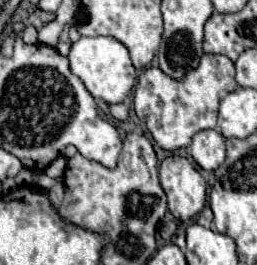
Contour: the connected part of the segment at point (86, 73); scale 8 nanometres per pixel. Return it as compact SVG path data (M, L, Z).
M102 35L100 37L82 37L76 43L72 43L68 59L70 59L72 73L84 81L92 97L102 99L108 105L126 101L136 85L136 69L130 63L130 53L126 51L126 45L118 43L118 39L110 39Z

